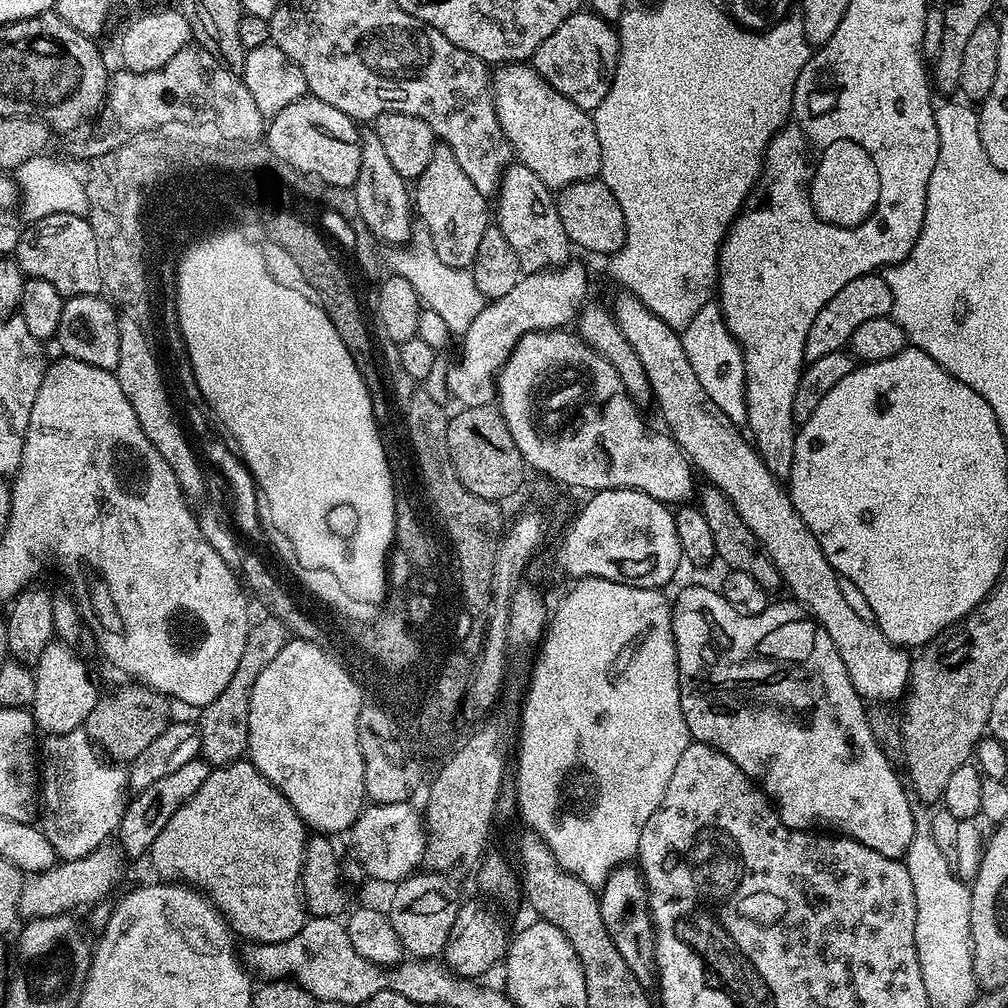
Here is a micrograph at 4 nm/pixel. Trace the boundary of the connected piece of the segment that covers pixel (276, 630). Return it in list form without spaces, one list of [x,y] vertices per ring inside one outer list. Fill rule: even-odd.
[[[265,615],[265,620],[260,620],[251,625],[246,638],[246,650],[242,650],[242,659],[234,670],[234,678],[230,678],[226,690],[214,698],[205,708],[199,709],[198,727],[200,730],[200,750],[202,759],[209,766],[232,764],[241,759],[248,750],[248,735],[250,734],[250,698],[254,690],[254,682],[274,658],[278,658],[278,650],[286,646],[290,639],[287,626],[276,616]]]

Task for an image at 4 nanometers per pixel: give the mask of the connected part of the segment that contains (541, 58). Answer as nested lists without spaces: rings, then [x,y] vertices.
[[[591,10],[576,12],[532,55],[531,67],[558,94],[570,98],[574,106],[594,110],[610,94],[612,79],[620,61],[620,37],[609,21],[601,19]]]

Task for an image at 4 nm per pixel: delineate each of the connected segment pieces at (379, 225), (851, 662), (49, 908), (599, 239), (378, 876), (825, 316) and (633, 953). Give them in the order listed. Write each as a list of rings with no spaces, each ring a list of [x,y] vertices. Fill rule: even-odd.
[[[364,130],[360,133],[360,165],[358,178],[354,189],[357,194],[359,221],[365,223],[377,241],[385,242],[388,246],[404,246],[413,239],[412,220],[414,224],[414,200],[410,195],[409,181],[394,170],[390,157],[378,142],[378,134],[374,130]]]
[[[624,290],[619,293],[610,311],[616,317],[616,324],[622,330],[622,334],[630,342],[630,346],[638,354],[638,362],[642,362],[642,370],[646,370],[646,378],[650,382],[652,400],[660,407],[660,416],[664,419],[663,427],[667,429],[673,440],[680,445],[685,456],[688,457],[693,469],[698,470],[717,488],[719,495],[728,500],[738,510],[742,522],[750,526],[750,530],[760,541],[761,548],[767,552],[780,572],[780,579],[793,592],[795,599],[803,607],[807,608],[815,620],[820,623],[830,634],[838,654],[842,654],[842,662],[846,666],[846,672],[850,674],[850,682],[854,682],[854,690],[858,690],[861,698],[868,702],[892,702],[899,701],[905,695],[908,687],[908,674],[910,671],[910,656],[907,651],[886,639],[880,633],[871,619],[859,616],[848,605],[844,592],[840,589],[841,577],[833,568],[830,561],[824,557],[820,543],[816,541],[816,535],[804,525],[804,519],[796,512],[792,505],[792,497],[786,491],[779,479],[772,475],[772,471],[764,465],[764,459],[759,452],[746,439],[745,433],[735,428],[733,417],[727,416],[702,390],[702,382],[698,382],[698,374],[694,374],[694,366],[690,366],[690,358],[686,358],[686,350],[680,341],[681,333],[677,329],[666,326],[658,314],[654,314],[646,307],[637,296]]]
[[[105,842],[82,858],[57,862],[47,872],[29,875],[20,890],[19,915],[37,920],[47,916],[63,916],[76,910],[72,908],[96,904],[115,890],[116,883],[124,876],[124,863],[126,857],[119,843]]]
[[[599,178],[574,182],[570,186],[559,189],[555,193],[558,218],[562,218],[562,230],[566,230],[569,241],[588,252],[616,252],[624,244],[626,238],[626,218],[622,214],[622,206],[618,206],[618,198]]]
[[[369,803],[364,811],[356,820],[350,829],[352,836],[352,848],[355,859],[364,867],[365,874],[373,880],[381,880],[384,884],[395,886],[401,880],[408,879],[417,871],[419,864],[423,865],[426,860],[426,849],[428,847],[428,838],[426,835],[426,825],[422,819],[421,813],[417,811],[411,803],[402,804],[377,804]]]
[[[869,274],[846,282],[846,286],[842,286],[842,290],[838,290],[838,294],[834,294],[834,298],[830,298],[830,302],[822,306],[822,310],[818,310],[818,318],[814,318],[810,334],[804,343],[805,361],[811,362],[831,352],[841,351],[851,341],[854,330],[862,326],[862,322],[870,322],[870,318],[887,316],[891,311],[892,291],[883,275]]]
[[[625,862],[619,868],[613,868],[598,892],[602,922],[618,946],[618,954],[626,958],[626,966],[638,978],[644,989],[651,989],[656,980],[656,931],[652,925],[652,911],[648,905],[648,888],[644,885],[644,876],[639,867]]]

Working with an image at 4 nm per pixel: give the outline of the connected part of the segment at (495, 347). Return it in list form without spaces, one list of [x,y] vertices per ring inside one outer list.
[[[569,262],[559,270],[545,270],[542,272],[529,272],[527,274],[521,275],[520,281],[514,286],[514,290],[510,290],[510,294],[502,294],[495,298],[489,299],[484,305],[484,309],[478,314],[478,318],[474,318],[474,322],[470,322],[468,329],[463,332],[462,340],[464,340],[464,353],[460,356],[460,364],[452,364],[448,369],[448,394],[449,397],[454,401],[457,400],[457,405],[460,408],[469,408],[470,406],[486,406],[487,404],[493,403],[497,399],[496,394],[496,377],[500,375],[500,368],[504,365],[506,361],[510,358],[510,354],[514,350],[514,346],[518,344],[521,338],[526,334],[531,332],[551,332],[554,328],[564,328],[565,326],[579,317],[582,309],[585,307],[586,299],[588,296],[588,272],[580,264],[575,264],[575,262]]]

